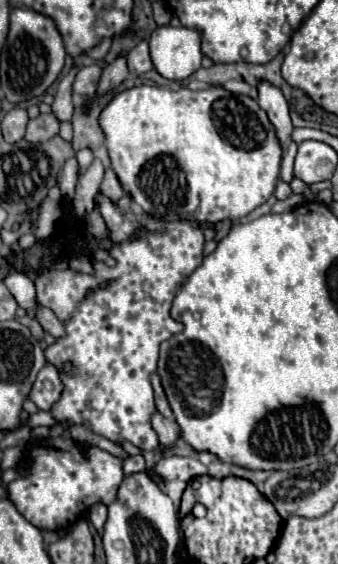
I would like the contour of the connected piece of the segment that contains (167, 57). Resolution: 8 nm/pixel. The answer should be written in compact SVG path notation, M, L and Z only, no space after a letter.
M158 26L150 36L150 58L160 76L184 80L200 68L200 36L182 26Z

